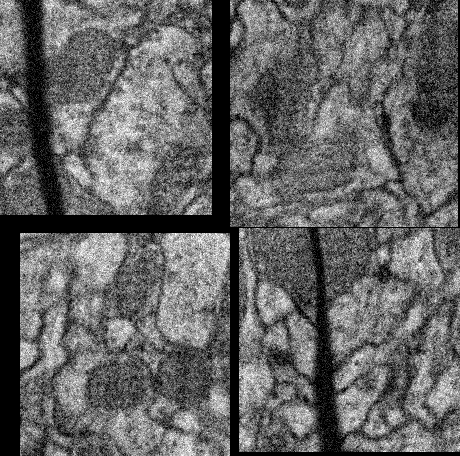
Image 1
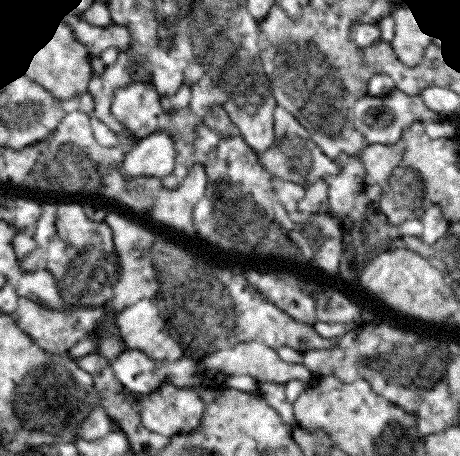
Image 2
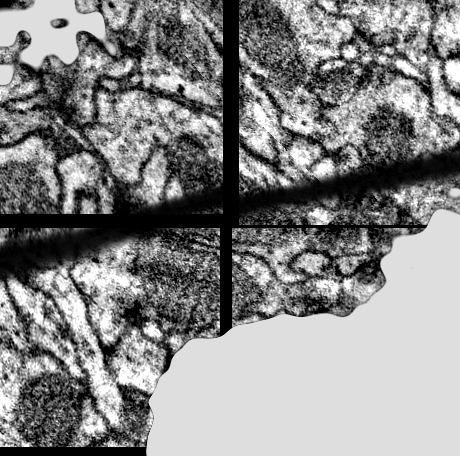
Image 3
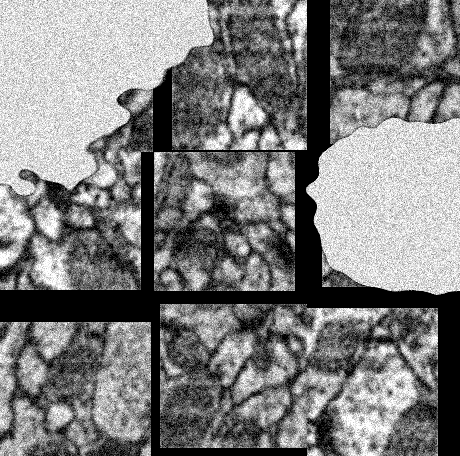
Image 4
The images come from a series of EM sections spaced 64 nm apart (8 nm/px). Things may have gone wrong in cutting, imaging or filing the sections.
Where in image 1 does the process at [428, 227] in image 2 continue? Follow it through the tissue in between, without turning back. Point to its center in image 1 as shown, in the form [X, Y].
[119, 329]

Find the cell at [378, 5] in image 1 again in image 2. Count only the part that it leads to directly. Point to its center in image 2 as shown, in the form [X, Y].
[314, 199]

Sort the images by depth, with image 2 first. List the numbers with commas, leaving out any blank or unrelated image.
2, 4, 3, 1

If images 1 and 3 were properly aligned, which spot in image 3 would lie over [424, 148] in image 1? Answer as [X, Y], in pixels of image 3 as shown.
[153, 123]

